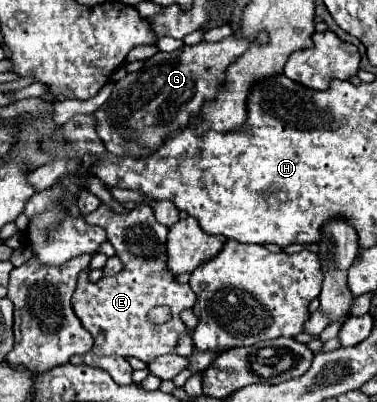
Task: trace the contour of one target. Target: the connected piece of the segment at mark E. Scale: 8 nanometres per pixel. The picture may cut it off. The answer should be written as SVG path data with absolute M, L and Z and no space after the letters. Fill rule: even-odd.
M142 201L140 209L134 209L126 215L114 213L110 207L100 205L94 213L86 215L84 221L88 225L98 225L108 233L108 241L112 243L116 257L120 257L124 271L114 277L102 277L92 283L88 279L90 267L86 267L80 277L76 291L72 295L72 309L76 311L82 325L94 337L94 347L86 355L72 357L74 365L92 365L104 369L118 385L132 383L132 367L128 363L130 357L138 357L146 363L152 363L158 355L172 353L176 349L178 337L184 333L184 321L180 313L184 309L192 309L196 303L196 295L190 285L180 285L174 273L168 273L168 255L166 255L166 235L168 227L160 225L152 213L152 209ZM156 305L168 305L172 309L172 319L168 325L154 327L148 321L148 311Z

